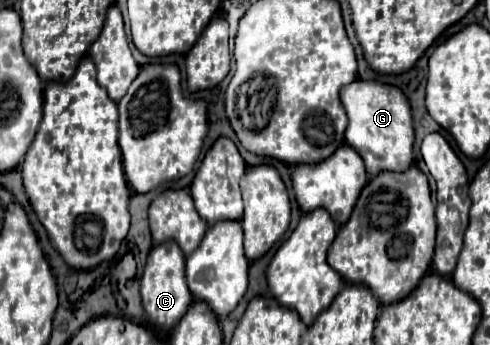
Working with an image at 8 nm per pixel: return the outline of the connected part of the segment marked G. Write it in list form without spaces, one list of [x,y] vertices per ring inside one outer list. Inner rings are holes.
[[[355,80],[343,86],[341,102],[349,116],[345,140],[363,158],[369,176],[381,174],[383,170],[403,172],[413,164],[413,116],[409,102],[399,88],[381,82]]]

